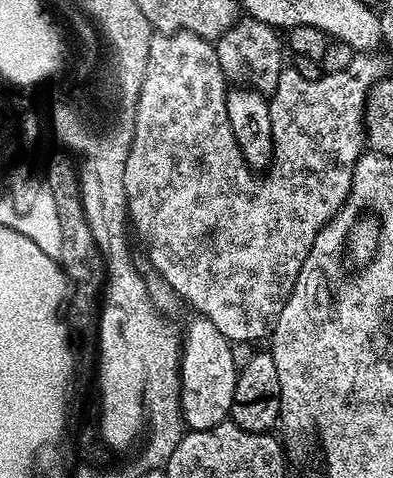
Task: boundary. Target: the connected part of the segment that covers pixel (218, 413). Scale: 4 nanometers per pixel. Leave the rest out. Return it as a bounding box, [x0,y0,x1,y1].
[179,316,240,430]

